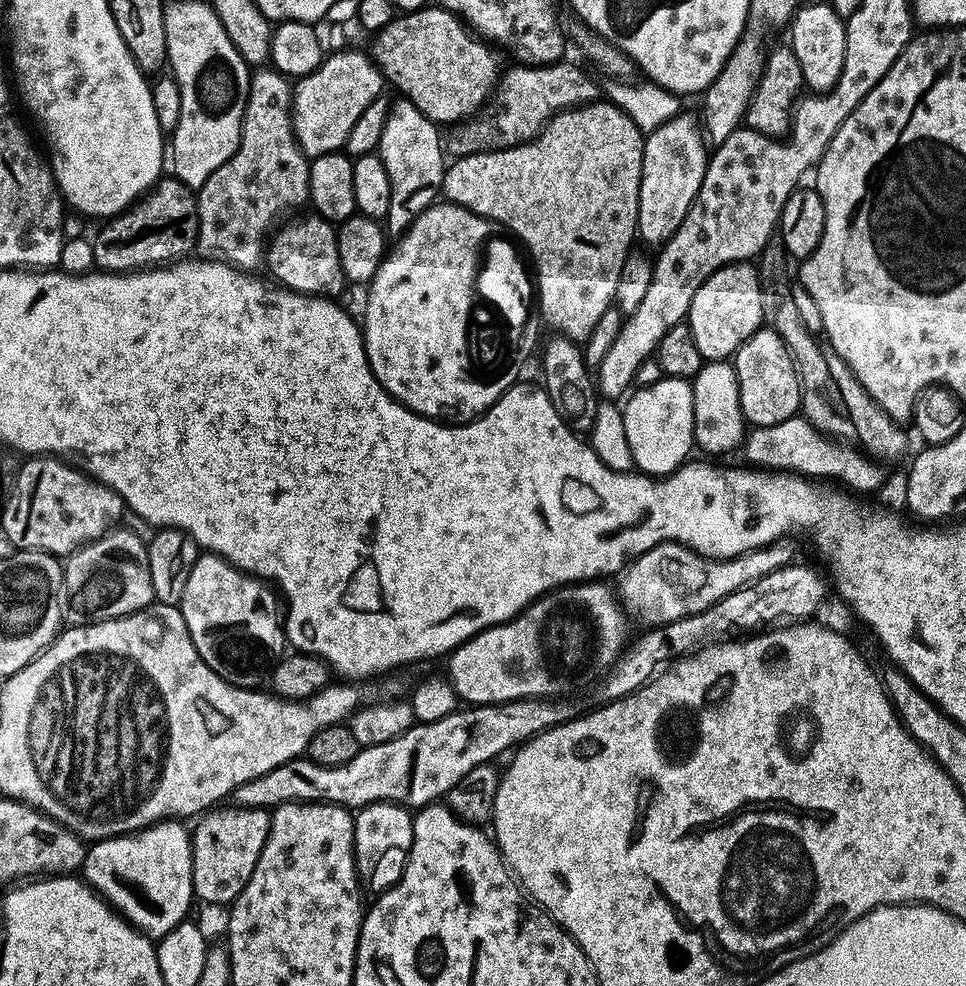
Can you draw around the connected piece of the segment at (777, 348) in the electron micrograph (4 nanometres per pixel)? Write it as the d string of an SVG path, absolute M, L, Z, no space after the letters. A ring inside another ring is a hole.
M771 326L759 328L738 351L734 357L736 381L742 402L742 414L753 429L778 426L801 415L802 390L796 367L786 342L778 338Z

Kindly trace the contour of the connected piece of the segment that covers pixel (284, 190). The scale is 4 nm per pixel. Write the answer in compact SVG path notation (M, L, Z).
M260 70L253 75L238 150L222 170L213 174L206 186L198 189L198 252L203 259L218 260L241 272L255 273L255 268L265 263L265 240L281 223L279 220L287 212L309 203L311 163L294 134L293 91L293 81L281 72Z

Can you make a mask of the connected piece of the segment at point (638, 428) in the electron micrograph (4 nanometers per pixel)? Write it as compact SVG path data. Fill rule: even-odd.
M660 378L657 384L641 392L633 391L622 411L634 465L643 475L653 478L673 476L689 463L691 456L688 455L696 444L696 392L689 381Z

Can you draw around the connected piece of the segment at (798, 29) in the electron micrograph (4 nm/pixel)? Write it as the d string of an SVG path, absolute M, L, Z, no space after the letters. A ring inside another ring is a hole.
M808 2L792 19L790 31L792 31L790 47L792 53L798 58L798 66L802 66L805 85L816 94L831 92L842 78L842 70L846 66L846 50L848 49L846 20L836 13L831 3Z

